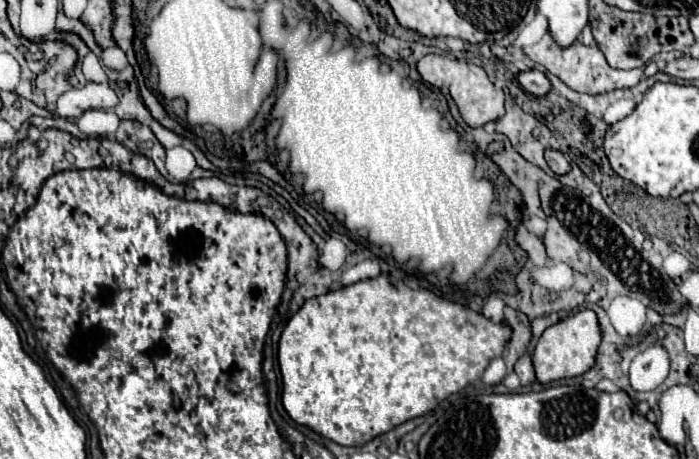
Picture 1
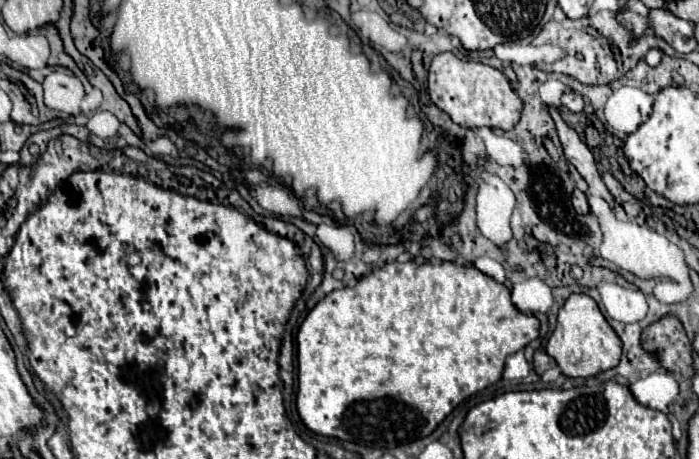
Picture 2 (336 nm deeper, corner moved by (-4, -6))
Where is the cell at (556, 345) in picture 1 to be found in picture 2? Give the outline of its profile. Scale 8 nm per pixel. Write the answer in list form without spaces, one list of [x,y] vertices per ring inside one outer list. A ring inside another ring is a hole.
[[[570,295],[558,313],[556,329],[546,343],[546,353],[558,363],[560,371],[572,379],[594,377],[616,367],[620,361],[620,351],[622,341],[618,341],[618,335],[610,329],[598,303],[588,295]]]

